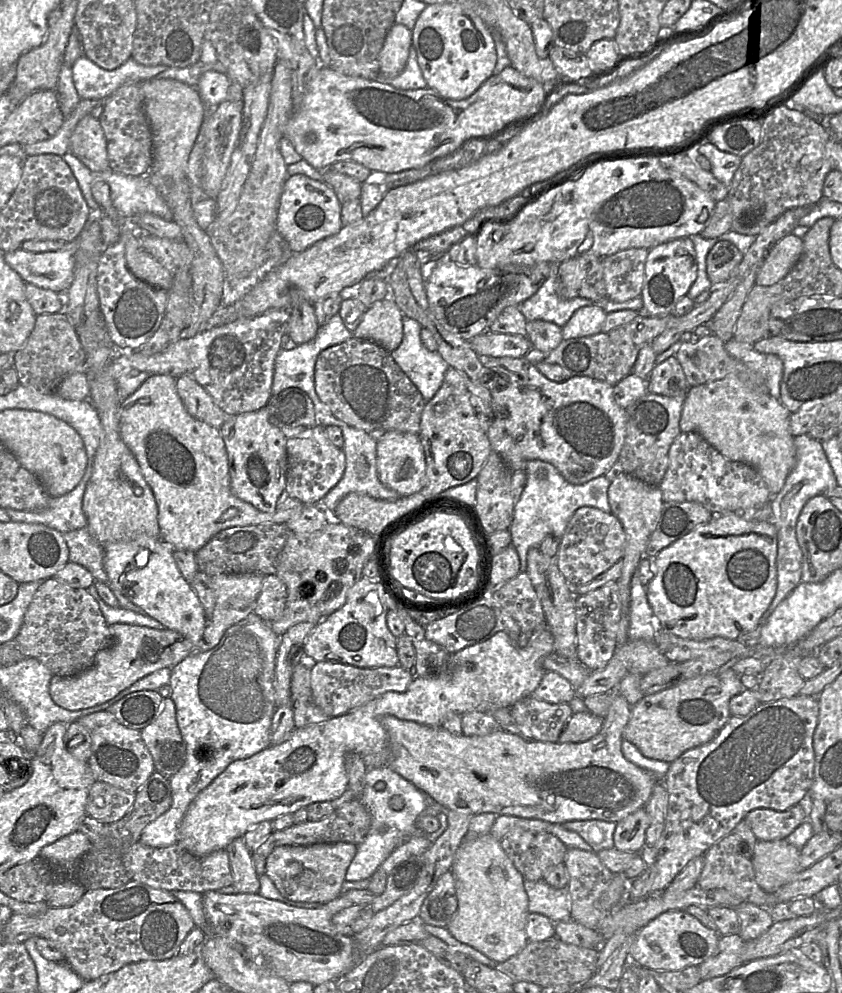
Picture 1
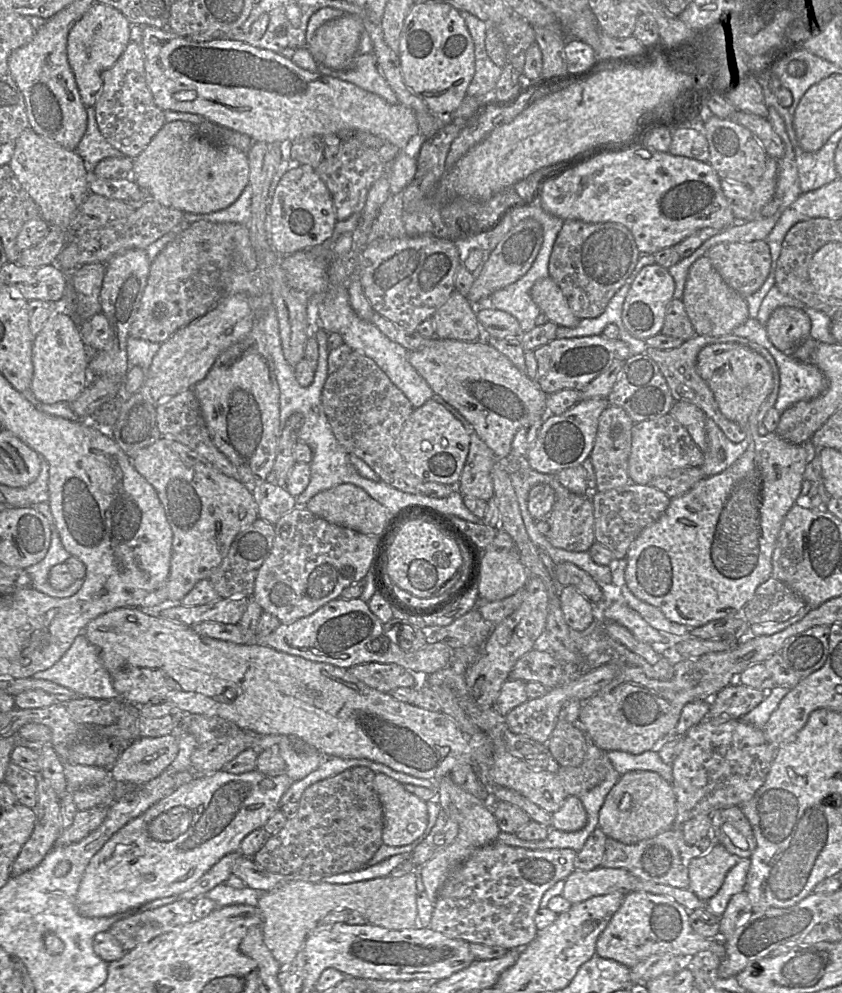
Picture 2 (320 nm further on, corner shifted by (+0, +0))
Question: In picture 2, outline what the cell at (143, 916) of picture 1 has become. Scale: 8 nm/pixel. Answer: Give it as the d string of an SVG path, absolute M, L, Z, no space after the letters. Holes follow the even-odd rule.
M181 899L115 922L108 931L130 951L140 944L193 920L193 902Z

